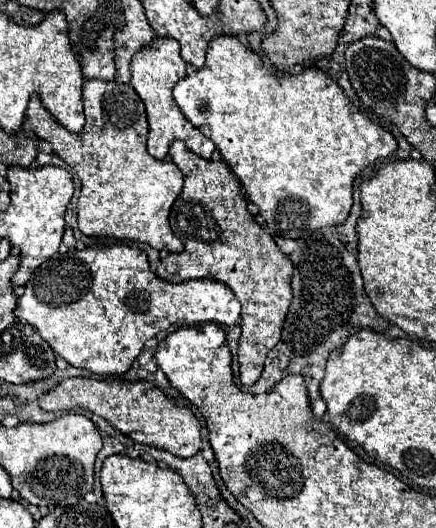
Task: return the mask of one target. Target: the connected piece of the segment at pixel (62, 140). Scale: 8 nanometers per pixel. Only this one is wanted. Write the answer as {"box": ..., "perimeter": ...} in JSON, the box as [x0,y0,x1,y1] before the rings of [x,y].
{"box":[26,79,182,253],"perimeter":[[[92,79],[84,81],[82,89],[82,101],[84,101],[84,113],[86,113],[86,125],[78,135],[68,133],[64,127],[60,127],[54,117],[42,107],[38,97],[32,97],[26,109],[28,125],[34,131],[38,139],[44,139],[52,145],[52,151],[66,161],[72,171],[82,181],[82,193],[78,197],[78,229],[86,237],[112,237],[118,241],[140,241],[144,245],[150,245],[152,249],[158,251],[168,251],[168,253],[178,253],[182,251],[180,239],[172,235],[172,229],[168,225],[170,209],[176,201],[176,197],[182,191],[182,175],[180,169],[170,161],[158,161],[152,159],[146,151],[146,139],[148,139],[148,119],[146,119],[146,109],[132,85],[120,85],[116,81],[102,81],[102,79]]]}

